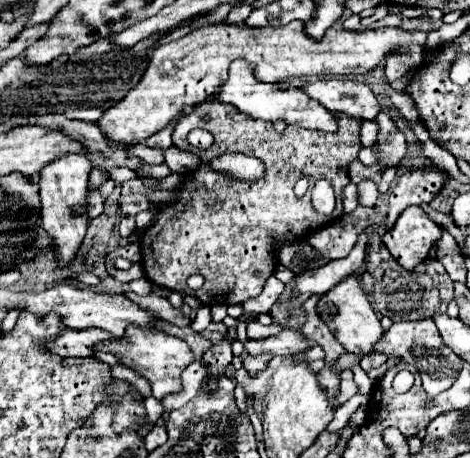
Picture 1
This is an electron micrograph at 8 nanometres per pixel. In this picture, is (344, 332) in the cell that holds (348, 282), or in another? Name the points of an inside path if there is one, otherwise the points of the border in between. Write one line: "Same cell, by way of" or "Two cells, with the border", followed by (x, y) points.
Same cell, by way of (352, 308)

